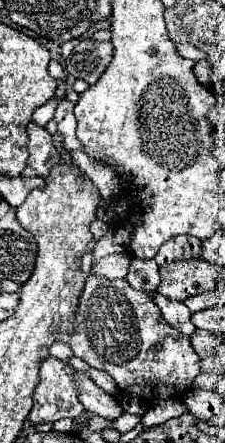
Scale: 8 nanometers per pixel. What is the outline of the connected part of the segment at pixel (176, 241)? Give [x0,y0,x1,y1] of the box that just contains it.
[154,235,202,265]

